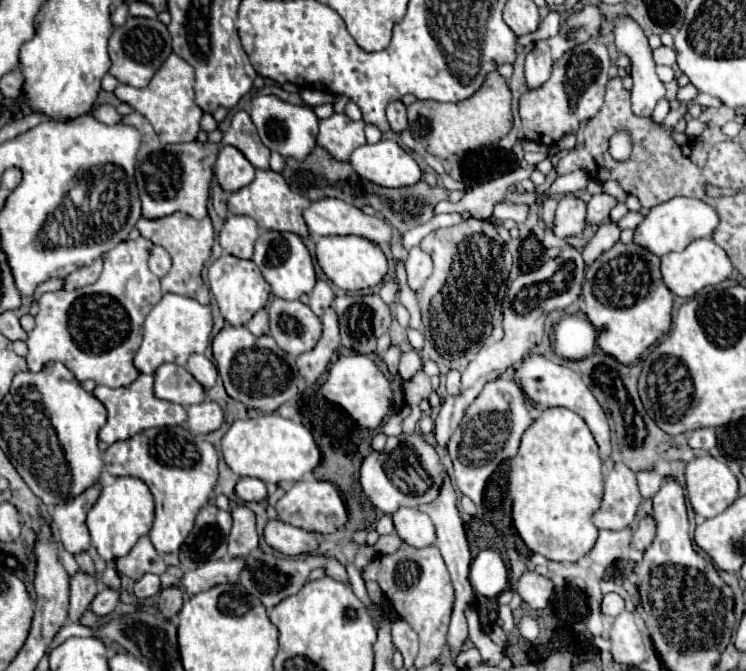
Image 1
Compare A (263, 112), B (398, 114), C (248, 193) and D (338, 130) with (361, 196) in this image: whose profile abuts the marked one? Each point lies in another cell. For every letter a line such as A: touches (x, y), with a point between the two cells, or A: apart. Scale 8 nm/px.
A: touches (300, 158)
B: apart
C: touches (293, 189)
D: touches (331, 153)

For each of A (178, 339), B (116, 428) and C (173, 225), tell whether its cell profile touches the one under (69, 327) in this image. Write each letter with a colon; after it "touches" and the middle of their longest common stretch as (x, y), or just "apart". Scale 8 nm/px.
A: touches (142, 336)
B: touches (119, 387)
C: touches (148, 239)

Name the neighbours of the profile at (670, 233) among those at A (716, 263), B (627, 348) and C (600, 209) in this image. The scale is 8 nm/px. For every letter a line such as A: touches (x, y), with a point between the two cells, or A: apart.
A: touches (686, 246)
B: touches (646, 248)
C: apart

